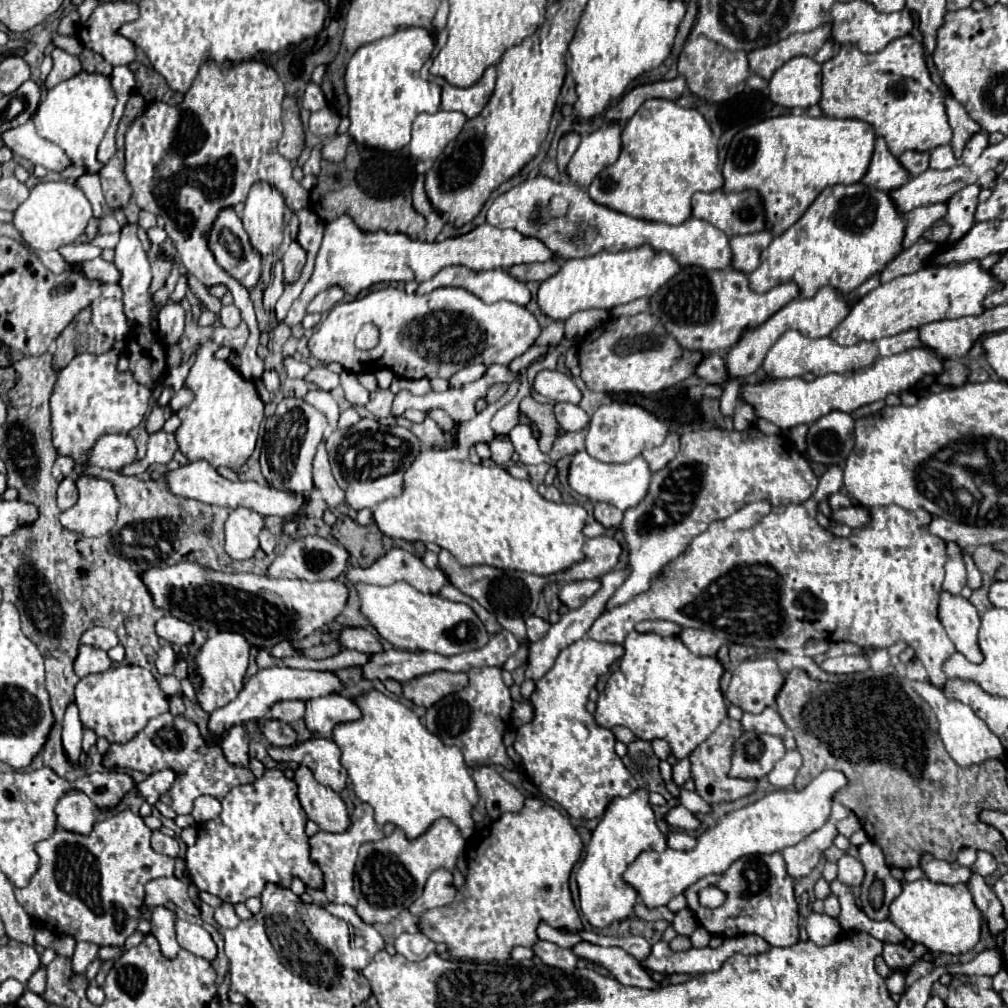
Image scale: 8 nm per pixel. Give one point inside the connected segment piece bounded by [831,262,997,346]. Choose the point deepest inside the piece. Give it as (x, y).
(936, 292)

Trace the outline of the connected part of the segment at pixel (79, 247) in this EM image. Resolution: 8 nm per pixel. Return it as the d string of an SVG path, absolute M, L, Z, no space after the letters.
M77 242L59 248L59 252L67 262L87 262L101 256L101 248L93 244L77 244Z

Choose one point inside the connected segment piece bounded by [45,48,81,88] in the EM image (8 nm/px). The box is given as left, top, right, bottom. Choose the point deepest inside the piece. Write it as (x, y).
(64, 65)

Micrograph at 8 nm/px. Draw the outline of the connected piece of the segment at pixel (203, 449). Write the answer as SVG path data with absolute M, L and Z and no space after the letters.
M205 342L197 350L185 388L189 388L195 398L189 406L177 412L181 418L181 426L175 432L179 450L185 458L207 458L207 462L215 468L225 466L239 470L253 454L261 422L265 420L265 403L257 394L255 382L243 378L229 362L213 360L211 342Z

